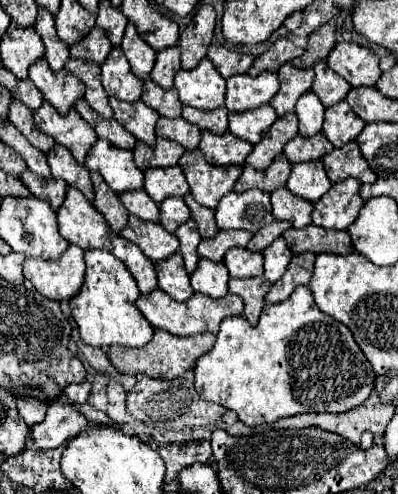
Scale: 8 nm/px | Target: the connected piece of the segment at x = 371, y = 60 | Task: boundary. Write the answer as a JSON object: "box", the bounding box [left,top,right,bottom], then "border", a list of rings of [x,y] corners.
{"box":[326,41,382,87],"border":[[[340,41],[328,55],[326,63],[352,87],[376,85],[382,75],[378,67],[378,57],[368,47],[360,47],[356,43]]]}

